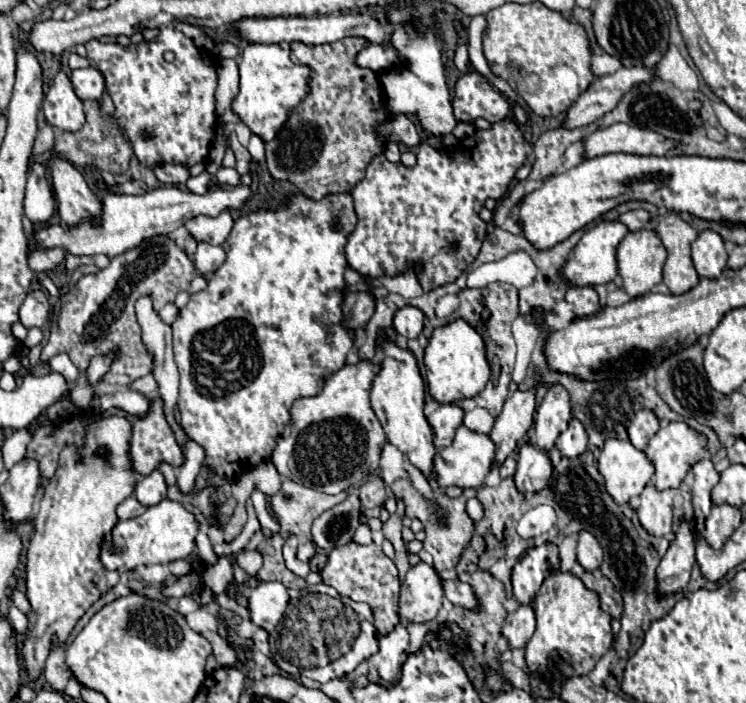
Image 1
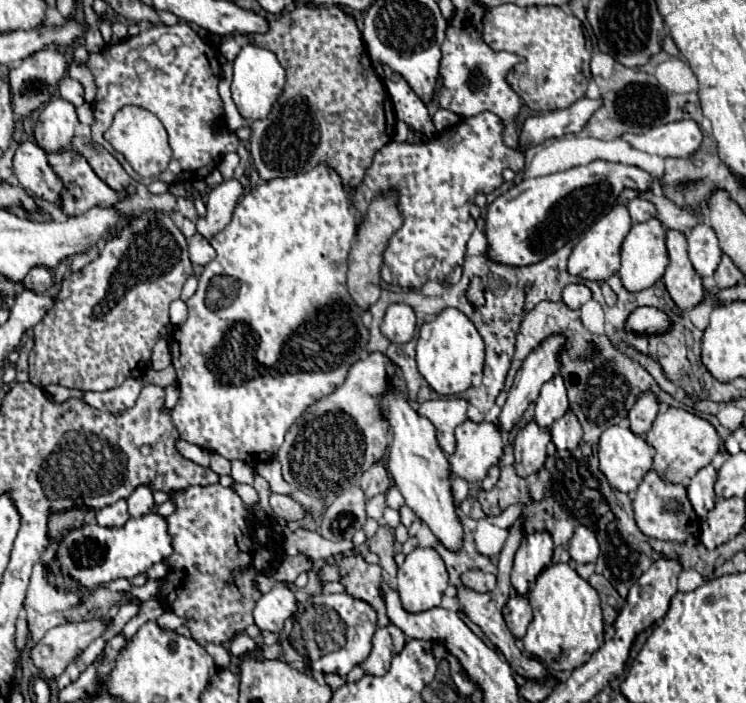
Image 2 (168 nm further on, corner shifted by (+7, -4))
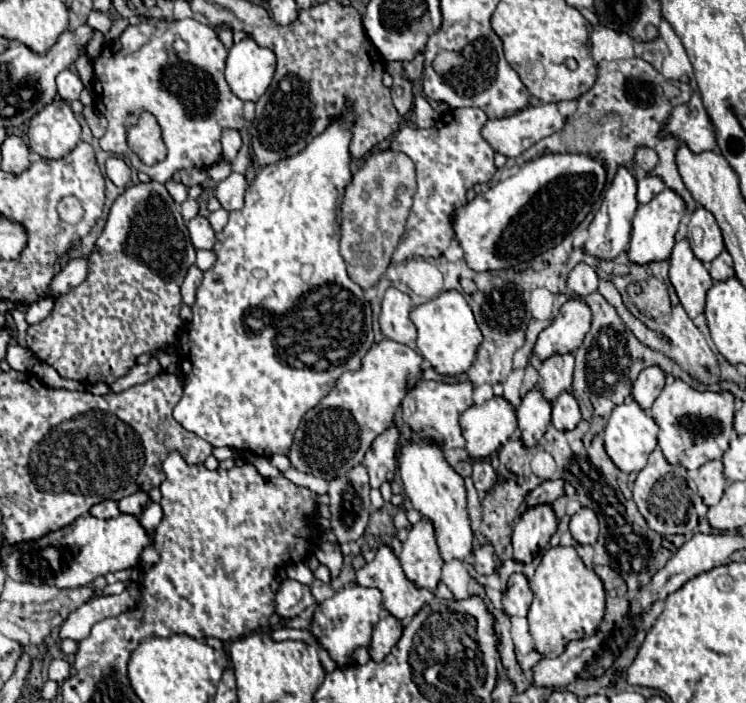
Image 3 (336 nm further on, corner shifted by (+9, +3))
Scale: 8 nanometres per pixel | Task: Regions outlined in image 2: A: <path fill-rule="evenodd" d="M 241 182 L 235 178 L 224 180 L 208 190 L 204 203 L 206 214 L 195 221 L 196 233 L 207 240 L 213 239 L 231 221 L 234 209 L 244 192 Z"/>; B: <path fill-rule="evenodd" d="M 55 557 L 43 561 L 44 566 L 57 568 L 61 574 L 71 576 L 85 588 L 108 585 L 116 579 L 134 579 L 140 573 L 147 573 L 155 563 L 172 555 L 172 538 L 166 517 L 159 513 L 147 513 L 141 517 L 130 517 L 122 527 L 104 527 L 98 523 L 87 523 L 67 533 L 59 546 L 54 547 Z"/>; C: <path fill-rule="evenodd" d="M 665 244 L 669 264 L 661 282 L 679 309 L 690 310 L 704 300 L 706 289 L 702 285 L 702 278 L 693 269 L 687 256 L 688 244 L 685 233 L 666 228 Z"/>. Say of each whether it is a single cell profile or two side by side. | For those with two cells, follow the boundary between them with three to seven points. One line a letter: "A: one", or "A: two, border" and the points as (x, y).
A: one
B: one
C: one

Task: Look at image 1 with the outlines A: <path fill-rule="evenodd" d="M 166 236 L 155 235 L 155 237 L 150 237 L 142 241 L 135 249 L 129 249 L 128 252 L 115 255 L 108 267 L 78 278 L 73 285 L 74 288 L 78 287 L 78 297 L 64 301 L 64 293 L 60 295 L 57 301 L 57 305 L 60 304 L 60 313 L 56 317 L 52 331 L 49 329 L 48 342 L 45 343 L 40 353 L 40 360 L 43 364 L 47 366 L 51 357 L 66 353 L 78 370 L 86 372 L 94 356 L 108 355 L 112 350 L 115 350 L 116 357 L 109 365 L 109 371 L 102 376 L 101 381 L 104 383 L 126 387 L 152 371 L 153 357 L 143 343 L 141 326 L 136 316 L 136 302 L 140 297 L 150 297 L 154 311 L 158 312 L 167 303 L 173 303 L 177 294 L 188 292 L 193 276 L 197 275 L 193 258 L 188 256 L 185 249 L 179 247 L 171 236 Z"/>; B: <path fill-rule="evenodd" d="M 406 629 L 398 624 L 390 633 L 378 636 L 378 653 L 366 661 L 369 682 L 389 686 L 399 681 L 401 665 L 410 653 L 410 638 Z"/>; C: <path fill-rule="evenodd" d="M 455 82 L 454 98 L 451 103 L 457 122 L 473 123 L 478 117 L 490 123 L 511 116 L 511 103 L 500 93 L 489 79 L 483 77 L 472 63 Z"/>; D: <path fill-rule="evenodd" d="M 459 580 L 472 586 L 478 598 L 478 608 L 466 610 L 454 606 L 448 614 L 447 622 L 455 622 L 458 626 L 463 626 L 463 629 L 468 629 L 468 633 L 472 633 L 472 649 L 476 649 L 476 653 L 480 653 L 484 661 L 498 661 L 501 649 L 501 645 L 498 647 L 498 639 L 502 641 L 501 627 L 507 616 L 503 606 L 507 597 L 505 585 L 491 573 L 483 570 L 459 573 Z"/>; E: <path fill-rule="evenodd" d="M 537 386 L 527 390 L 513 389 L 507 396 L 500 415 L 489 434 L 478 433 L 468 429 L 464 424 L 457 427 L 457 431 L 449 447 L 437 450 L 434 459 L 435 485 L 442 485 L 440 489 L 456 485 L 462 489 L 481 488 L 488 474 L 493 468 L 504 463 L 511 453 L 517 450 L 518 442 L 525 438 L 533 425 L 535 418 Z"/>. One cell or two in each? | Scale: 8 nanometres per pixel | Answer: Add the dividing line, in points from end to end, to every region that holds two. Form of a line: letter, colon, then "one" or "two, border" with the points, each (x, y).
A: one
B: one
C: one
D: one
E: two, border (489, 433), (495, 447), (494, 458), (496, 466)

